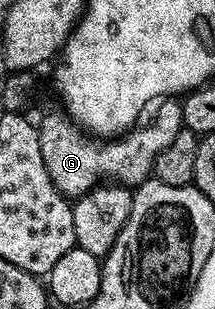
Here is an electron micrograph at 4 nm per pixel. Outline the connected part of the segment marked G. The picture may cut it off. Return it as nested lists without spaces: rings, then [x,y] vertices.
[[[163,99],[158,102],[159,110],[151,117],[148,125],[144,123],[136,124],[127,130],[126,133],[108,140],[106,143],[97,143],[96,138],[85,135],[66,112],[47,113],[43,118],[38,118],[37,128],[39,131],[39,142],[41,143],[41,157],[45,159],[45,169],[49,171],[49,177],[64,197],[68,199],[78,199],[84,197],[87,192],[94,189],[104,179],[114,179],[118,184],[134,187],[148,180],[152,176],[155,160],[165,147],[177,136],[177,131],[185,128],[183,123],[183,106],[178,100]]]

